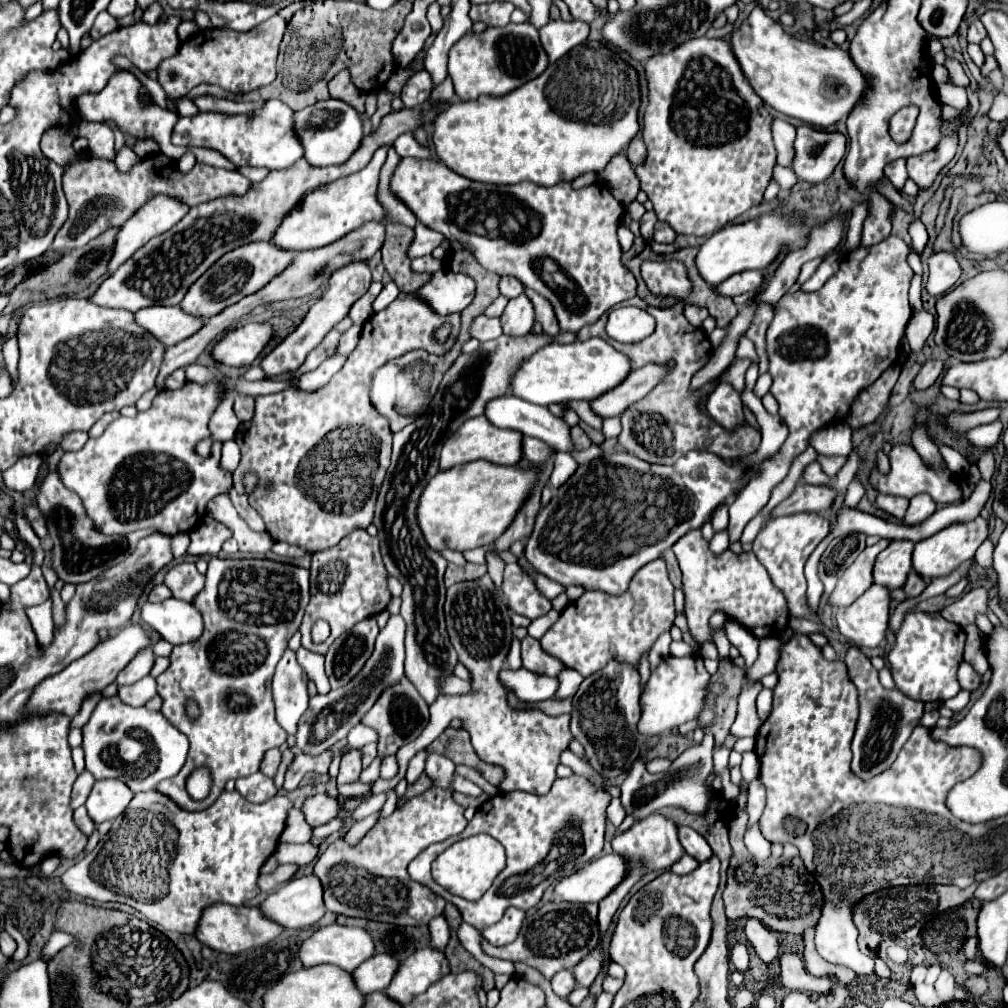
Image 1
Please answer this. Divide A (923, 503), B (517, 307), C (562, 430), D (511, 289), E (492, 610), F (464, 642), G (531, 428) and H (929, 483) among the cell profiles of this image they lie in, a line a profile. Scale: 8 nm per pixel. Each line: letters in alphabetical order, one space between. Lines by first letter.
A
B
C G
D
E F
H

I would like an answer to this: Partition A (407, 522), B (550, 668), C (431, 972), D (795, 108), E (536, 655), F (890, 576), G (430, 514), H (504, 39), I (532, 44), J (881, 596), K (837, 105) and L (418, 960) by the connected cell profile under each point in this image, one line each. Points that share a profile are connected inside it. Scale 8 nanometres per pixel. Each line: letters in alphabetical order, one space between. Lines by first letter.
A
B E
C L
D K
F
G
H I
J

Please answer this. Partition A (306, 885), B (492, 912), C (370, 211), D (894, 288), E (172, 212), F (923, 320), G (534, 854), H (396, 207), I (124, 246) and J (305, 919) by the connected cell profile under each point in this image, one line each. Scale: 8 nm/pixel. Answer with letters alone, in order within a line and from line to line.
A J
B G
C
D
E I
F
H

